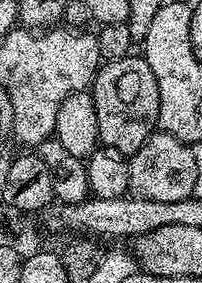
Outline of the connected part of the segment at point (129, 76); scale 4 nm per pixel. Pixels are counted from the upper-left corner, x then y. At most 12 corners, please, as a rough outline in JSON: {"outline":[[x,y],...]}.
{"outline":[[144,56],[102,64],[91,86],[100,144],[131,155],[158,128]]}

